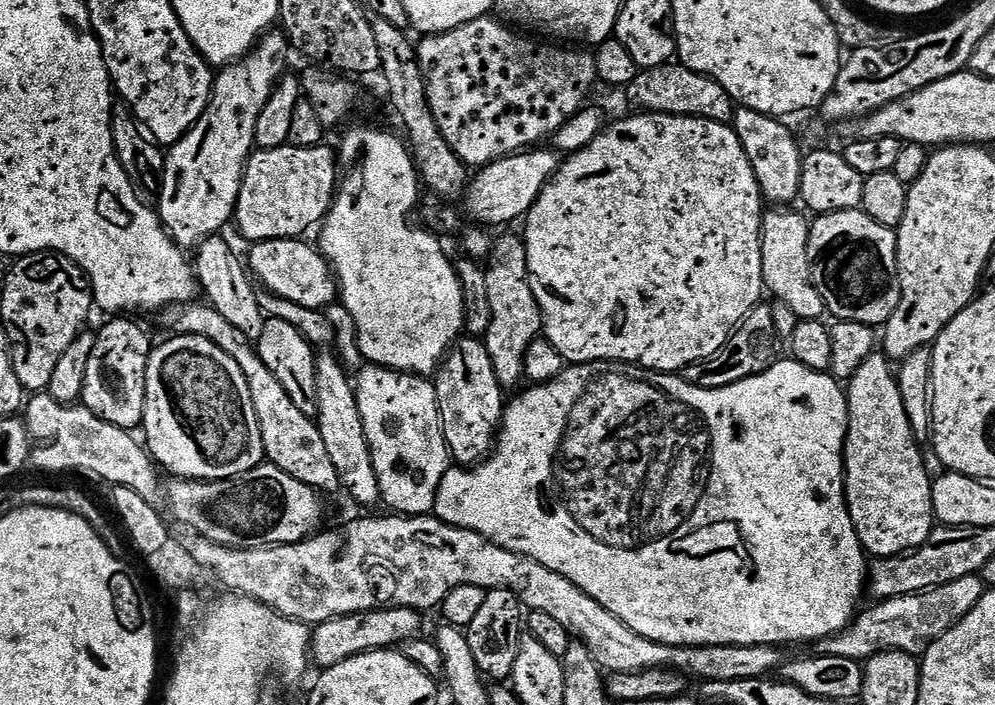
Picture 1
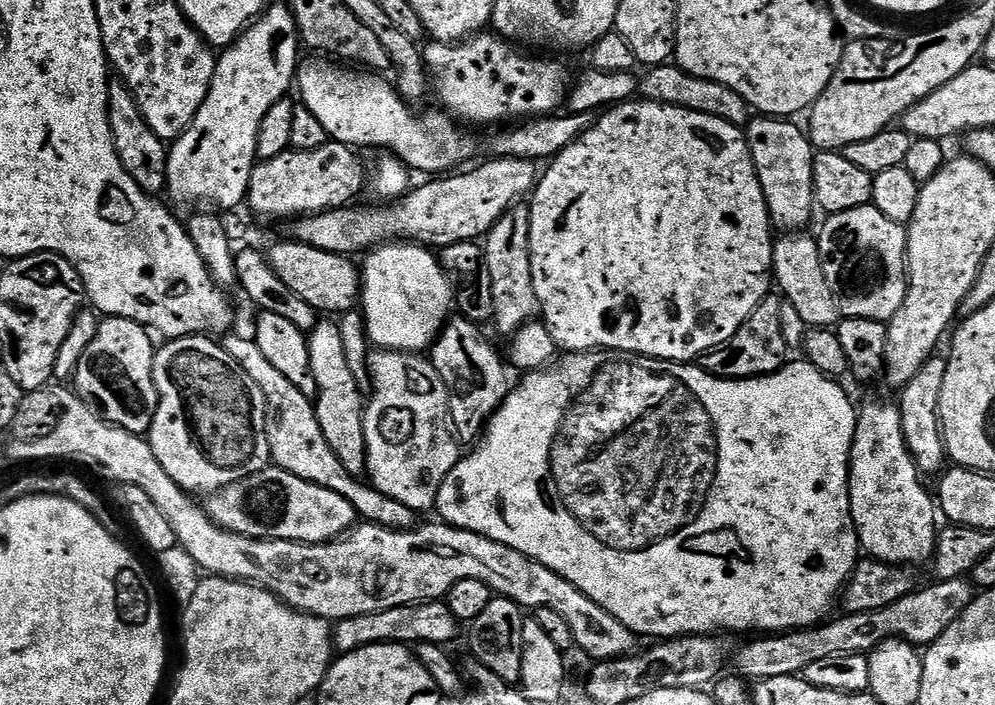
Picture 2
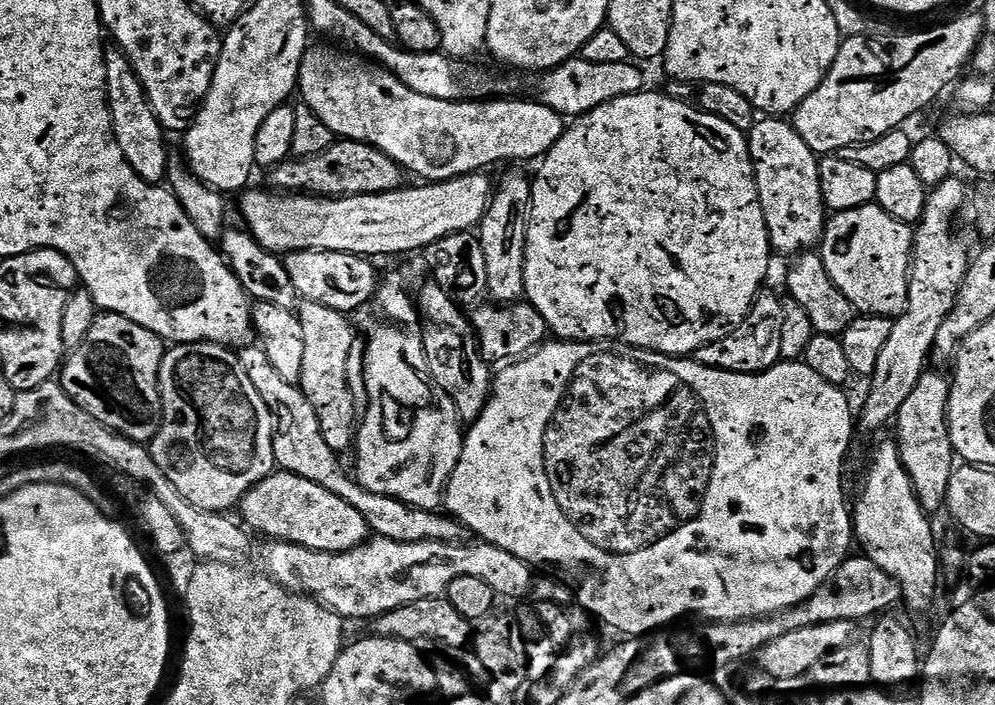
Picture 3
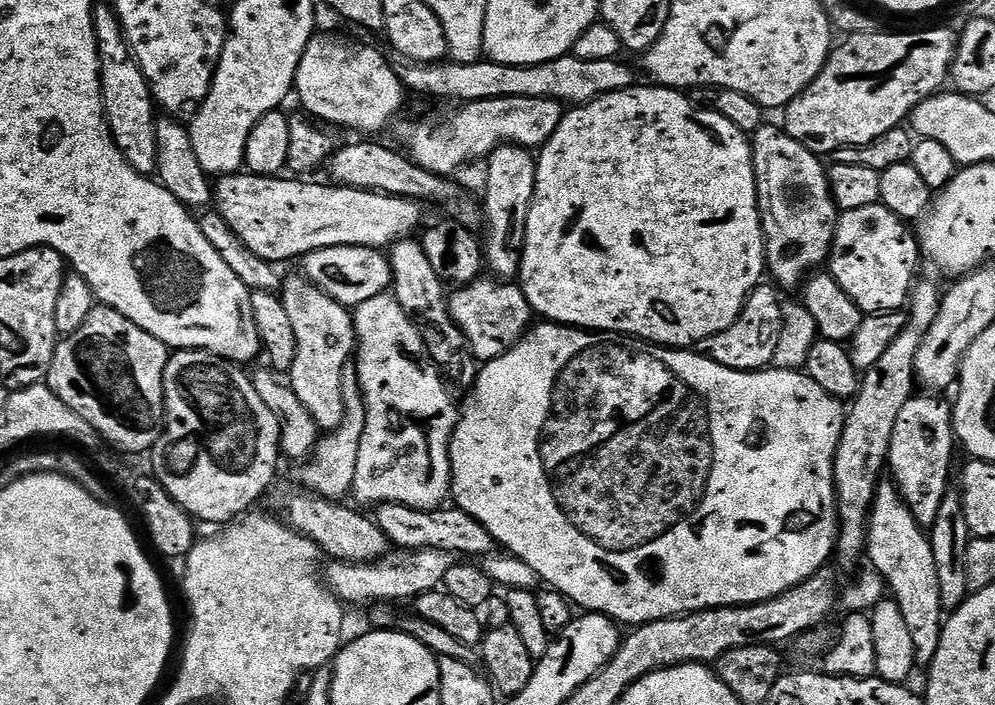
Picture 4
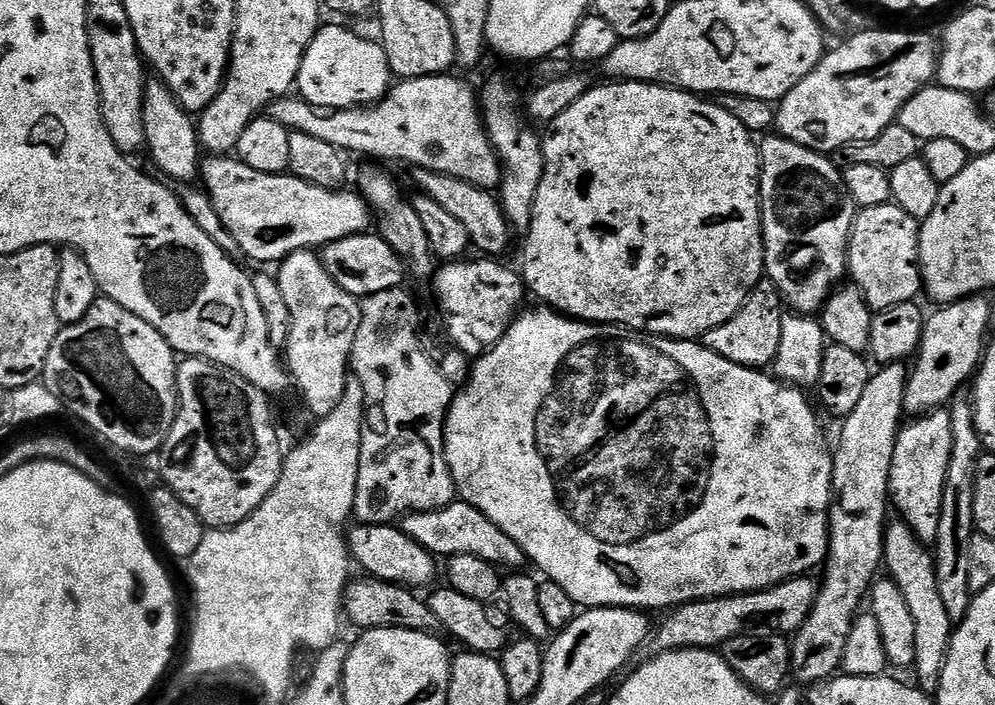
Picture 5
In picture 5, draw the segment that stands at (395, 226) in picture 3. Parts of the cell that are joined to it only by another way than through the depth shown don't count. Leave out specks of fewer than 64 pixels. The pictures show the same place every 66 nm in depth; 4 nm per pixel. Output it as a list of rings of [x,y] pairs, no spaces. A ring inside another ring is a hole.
[[[228,154],[209,155],[200,165],[200,176],[202,181],[204,180],[203,191],[207,192],[214,202],[214,210],[218,210],[222,226],[226,226],[230,234],[234,234],[234,242],[238,242],[240,252],[252,260],[257,260],[260,266],[268,266],[264,264],[270,263],[271,260],[279,262],[295,252],[323,249],[324,245],[330,242],[347,236],[358,236],[371,229],[368,227],[372,224],[372,216],[374,217],[373,209],[369,208],[364,197],[355,191],[331,192],[291,174],[262,174],[262,170],[250,170],[250,166]]]

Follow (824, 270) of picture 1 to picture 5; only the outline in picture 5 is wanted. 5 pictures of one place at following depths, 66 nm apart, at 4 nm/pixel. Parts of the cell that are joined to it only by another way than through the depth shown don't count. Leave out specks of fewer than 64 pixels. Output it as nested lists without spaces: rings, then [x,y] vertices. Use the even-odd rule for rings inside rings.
[[[891,202],[857,211],[856,221],[852,223],[852,232],[848,235],[846,272],[850,280],[852,276],[851,283],[860,289],[869,308],[879,310],[898,306],[902,302],[913,302],[917,299],[916,295],[921,295],[920,226],[921,221],[915,220],[910,214],[906,214],[906,210]]]

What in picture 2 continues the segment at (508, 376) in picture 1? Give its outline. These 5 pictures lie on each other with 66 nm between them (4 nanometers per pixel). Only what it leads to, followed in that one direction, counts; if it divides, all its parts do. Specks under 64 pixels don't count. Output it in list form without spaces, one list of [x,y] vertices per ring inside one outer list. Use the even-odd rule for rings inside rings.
[[[527,203],[513,204],[488,231],[483,241],[484,268],[490,270],[490,295],[494,298],[492,320],[505,338],[511,337],[523,324],[537,315],[540,303],[534,294],[530,270],[530,208]]]

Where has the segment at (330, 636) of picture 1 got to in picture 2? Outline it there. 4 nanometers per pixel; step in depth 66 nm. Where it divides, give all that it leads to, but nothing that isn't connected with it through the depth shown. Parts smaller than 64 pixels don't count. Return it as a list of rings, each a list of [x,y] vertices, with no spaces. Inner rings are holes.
[[[430,600],[423,604],[394,606],[390,610],[378,610],[370,614],[358,614],[354,618],[335,621],[332,630],[332,646],[337,653],[353,652],[371,644],[438,644],[448,646],[456,636],[458,622],[450,614],[447,603]]]

